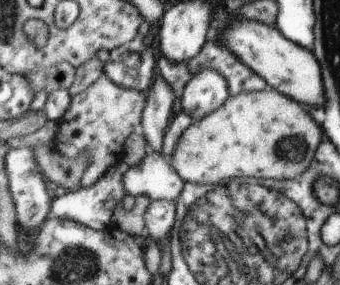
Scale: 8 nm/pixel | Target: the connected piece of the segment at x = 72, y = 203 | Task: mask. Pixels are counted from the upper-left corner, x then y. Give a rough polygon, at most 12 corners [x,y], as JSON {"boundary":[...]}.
{"boundary":[[120,160],[92,187],[55,198],[51,216],[96,231],[128,195]]}

